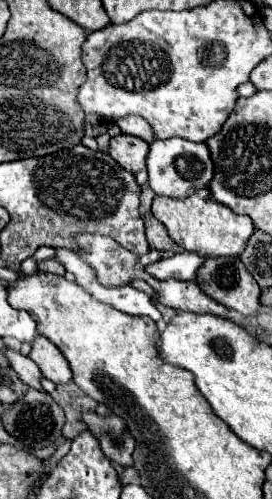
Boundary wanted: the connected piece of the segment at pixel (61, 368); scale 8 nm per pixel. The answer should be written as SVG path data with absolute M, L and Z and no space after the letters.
M37 336L33 342L33 348L29 352L29 358L41 368L43 376L49 378L55 384L71 382L71 368L61 350L47 340L45 336Z

